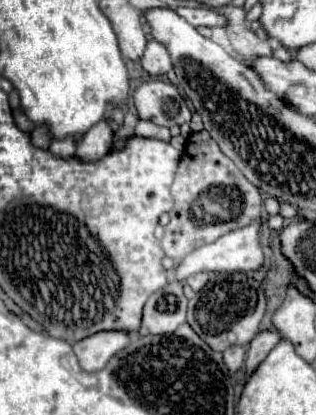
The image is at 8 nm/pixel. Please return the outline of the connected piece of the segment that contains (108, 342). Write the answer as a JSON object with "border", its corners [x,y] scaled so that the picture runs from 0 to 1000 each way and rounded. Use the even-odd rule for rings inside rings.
{"border":[[[335,795],[259,814],[234,829],[234,848],[253,867],[253,882],[278,896],[323,892],[335,872],[380,848],[411,824],[411,805],[392,795]]]}

